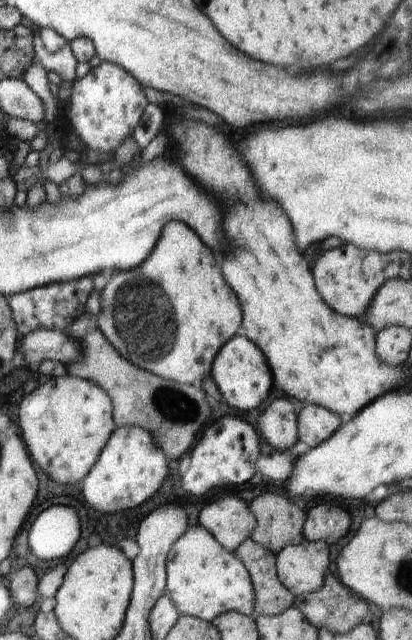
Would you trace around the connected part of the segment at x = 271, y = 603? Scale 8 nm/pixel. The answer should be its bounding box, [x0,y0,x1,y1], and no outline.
[235,538,296,616]

